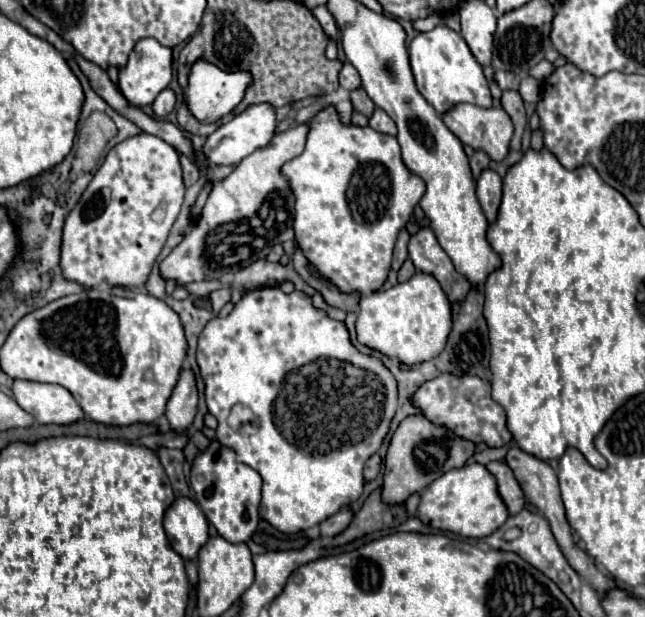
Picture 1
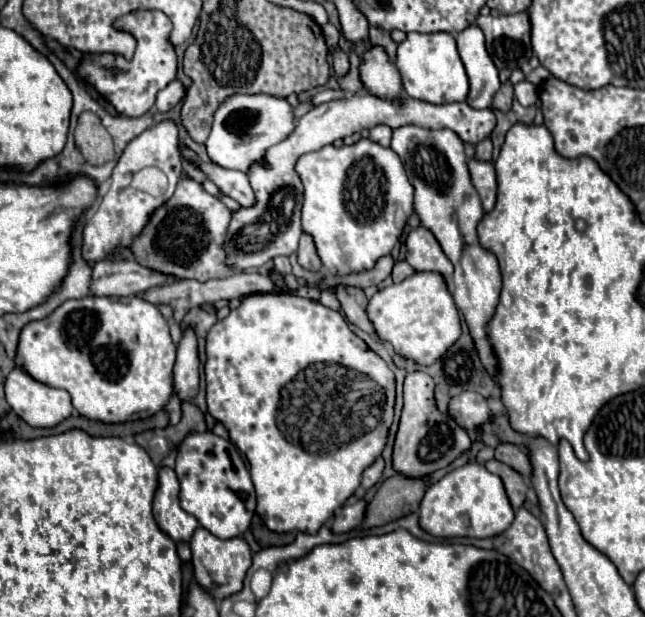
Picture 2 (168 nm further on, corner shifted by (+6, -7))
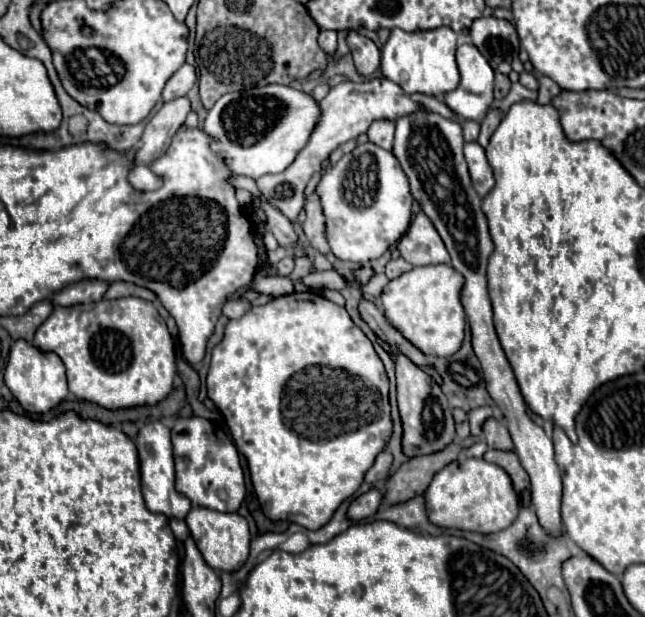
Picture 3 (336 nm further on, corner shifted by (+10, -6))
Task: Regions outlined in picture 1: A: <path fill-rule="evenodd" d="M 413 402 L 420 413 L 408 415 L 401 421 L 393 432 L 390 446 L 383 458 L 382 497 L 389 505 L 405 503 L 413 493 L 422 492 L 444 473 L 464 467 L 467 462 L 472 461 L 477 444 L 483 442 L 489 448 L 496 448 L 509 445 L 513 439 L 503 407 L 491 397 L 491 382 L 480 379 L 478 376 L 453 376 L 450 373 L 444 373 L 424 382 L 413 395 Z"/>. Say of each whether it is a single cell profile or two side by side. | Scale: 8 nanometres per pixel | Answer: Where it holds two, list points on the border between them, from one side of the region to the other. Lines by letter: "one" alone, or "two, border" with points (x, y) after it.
A: two, border (420, 413), (438, 424), (446, 425), (460, 436), (466, 437), (476, 444)

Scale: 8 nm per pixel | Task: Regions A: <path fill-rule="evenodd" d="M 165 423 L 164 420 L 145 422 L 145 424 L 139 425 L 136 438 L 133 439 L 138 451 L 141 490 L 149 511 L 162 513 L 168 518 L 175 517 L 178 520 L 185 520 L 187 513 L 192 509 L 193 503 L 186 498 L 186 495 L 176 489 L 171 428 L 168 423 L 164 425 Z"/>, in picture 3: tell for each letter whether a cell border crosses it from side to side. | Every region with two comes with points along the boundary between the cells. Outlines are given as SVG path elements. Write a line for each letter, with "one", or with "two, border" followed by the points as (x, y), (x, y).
A: one

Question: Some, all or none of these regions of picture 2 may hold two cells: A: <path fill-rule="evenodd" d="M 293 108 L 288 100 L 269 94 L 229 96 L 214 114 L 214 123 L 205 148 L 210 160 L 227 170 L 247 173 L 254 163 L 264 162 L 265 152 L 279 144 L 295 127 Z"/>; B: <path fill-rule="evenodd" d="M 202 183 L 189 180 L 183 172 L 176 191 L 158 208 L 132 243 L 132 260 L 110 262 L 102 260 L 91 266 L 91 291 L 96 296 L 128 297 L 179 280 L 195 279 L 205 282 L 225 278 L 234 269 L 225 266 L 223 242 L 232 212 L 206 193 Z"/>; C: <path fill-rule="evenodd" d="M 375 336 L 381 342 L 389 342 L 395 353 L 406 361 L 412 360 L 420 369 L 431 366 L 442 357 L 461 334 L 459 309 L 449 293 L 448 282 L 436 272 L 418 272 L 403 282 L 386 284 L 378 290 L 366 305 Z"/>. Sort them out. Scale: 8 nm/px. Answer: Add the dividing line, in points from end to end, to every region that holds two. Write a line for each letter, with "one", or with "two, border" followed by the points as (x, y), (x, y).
A: one
B: two, border (133, 259), (163, 274), (170, 274), (179, 279)
C: one

